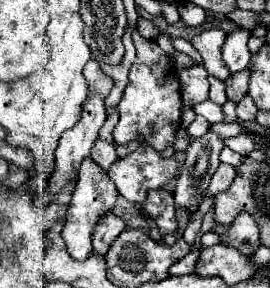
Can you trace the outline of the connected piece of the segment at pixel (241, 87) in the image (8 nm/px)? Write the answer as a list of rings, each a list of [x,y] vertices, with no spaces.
[[[249,71],[237,73],[237,77],[229,77],[225,81],[225,85],[227,85],[227,97],[233,103],[239,103],[247,95],[247,83],[249,83]]]

